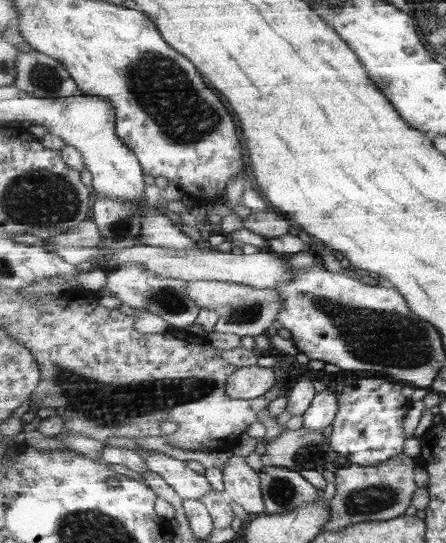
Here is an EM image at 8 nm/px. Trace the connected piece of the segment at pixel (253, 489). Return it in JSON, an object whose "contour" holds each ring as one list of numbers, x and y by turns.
{"contour":[[232,455,223,473,225,493,232,501,243,507,247,513,259,516,268,513,259,473,249,466,246,457]]}

